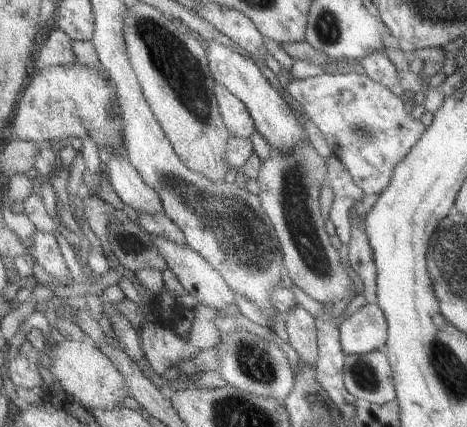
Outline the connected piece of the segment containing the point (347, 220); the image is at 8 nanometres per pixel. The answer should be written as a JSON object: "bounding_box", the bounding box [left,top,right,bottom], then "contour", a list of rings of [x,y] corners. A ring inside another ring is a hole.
{"bounding_box":[326,154,366,245],"contour":[[[336,154],[329,159],[329,177],[326,184],[334,189],[335,200],[330,212],[330,218],[334,222],[337,235],[341,241],[349,245],[353,238],[352,209],[366,197],[364,189],[358,187],[350,169],[344,165],[344,161]]]}

